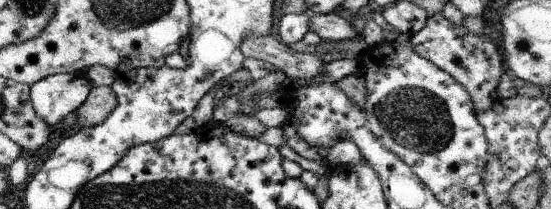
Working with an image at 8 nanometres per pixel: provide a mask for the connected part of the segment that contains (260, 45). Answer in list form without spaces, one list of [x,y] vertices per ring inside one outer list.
[[[274,33],[260,37],[249,35],[240,44],[244,58],[251,56],[273,64],[289,79],[310,79],[322,71],[323,62],[315,55],[292,51]]]

